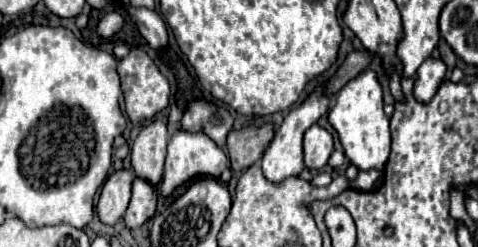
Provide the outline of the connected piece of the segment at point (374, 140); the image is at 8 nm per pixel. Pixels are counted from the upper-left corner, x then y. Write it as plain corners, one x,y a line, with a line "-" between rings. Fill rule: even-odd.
365,70
349,80
337,94
337,104
329,112
329,124
335,128
345,156
359,170
383,170
391,152
389,118
383,112
383,90
375,72

